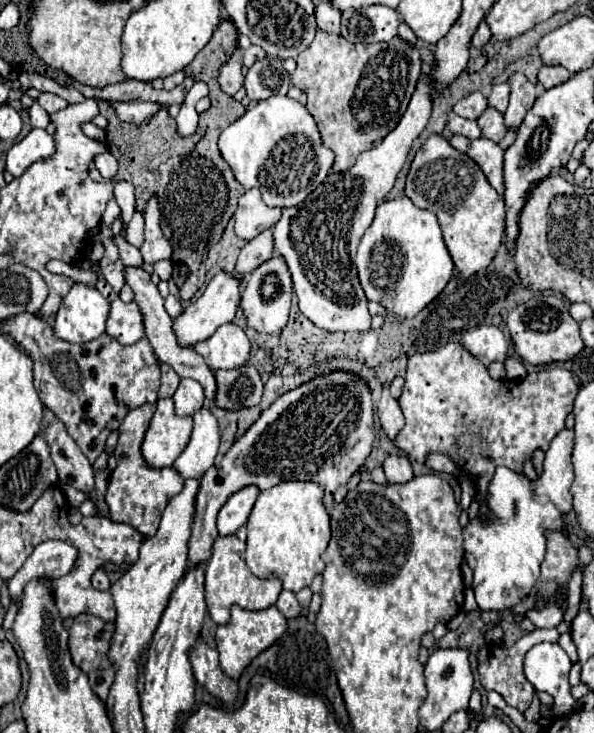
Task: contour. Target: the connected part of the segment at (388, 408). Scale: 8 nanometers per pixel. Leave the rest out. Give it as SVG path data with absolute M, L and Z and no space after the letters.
M383 387L383 391L381 391L381 399L377 403L377 409L379 409L381 427L387 431L389 439L393 439L399 433L399 429L403 427L405 419L403 419L403 413L401 413L397 401L389 395L387 387Z

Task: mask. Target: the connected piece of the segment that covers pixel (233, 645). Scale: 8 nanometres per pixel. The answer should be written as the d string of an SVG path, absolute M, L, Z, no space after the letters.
M239 605L231 607L231 621L227 625L217 627L217 651L219 651L219 661L221 661L221 669L231 677L231 679L239 679L243 669L267 647L271 647L277 639L281 639L287 631L287 619L285 615L275 607L267 607L263 611L247 611L241 609Z

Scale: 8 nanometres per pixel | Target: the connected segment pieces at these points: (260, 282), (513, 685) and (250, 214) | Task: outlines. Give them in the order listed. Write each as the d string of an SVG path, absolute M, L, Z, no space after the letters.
M273 255L269 261L261 263L251 275L249 281L245 283L243 289L243 299L241 299L241 309L247 317L249 327L265 333L279 333L289 317L289 307L291 307L291 297L293 297L293 281L289 267L281 255Z
M535 629L533 633L523 635L517 643L513 645L495 645L495 643L487 643L481 645L477 651L477 673L479 673L479 681L483 685L485 691L497 691L499 695L503 695L503 699L507 701L507 705L525 711L535 695L533 685L525 679L523 675L523 657L525 653L541 642L557 642L559 639L559 631L557 629Z
M249 189L239 197L239 205L235 211L235 235L243 241L253 239L267 227L273 227L279 221L281 209L269 207L263 203L259 191Z

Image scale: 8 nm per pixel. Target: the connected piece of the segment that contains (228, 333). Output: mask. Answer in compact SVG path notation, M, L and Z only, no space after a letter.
M225 323L209 339L199 341L193 349L213 371L217 371L243 367L249 357L249 347L251 345L245 331L235 323Z

